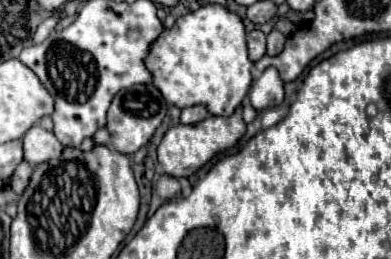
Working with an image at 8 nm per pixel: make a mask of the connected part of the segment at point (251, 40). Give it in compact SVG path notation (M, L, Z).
M252 30L248 36L248 54L252 62L258 62L266 54L266 36L260 30Z

